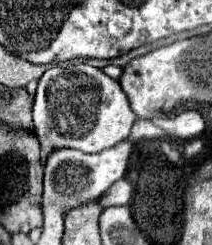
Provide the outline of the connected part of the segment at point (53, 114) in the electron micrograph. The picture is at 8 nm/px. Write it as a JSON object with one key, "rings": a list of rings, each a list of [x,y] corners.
{"rings":[[[71,64],[71,66],[53,66],[53,68],[49,68],[49,70],[41,76],[41,80],[39,80],[37,94],[35,94],[35,102],[33,102],[33,132],[35,132],[35,136],[37,136],[39,142],[41,142],[42,166],[45,166],[45,160],[49,152],[55,150],[55,148],[77,148],[77,150],[81,150],[81,152],[101,152],[101,150],[107,150],[107,148],[117,146],[119,142],[123,142],[123,140],[129,138],[129,132],[131,132],[131,126],[133,126],[135,118],[137,118],[137,116],[135,116],[135,112],[131,110],[129,100],[127,100],[125,92],[121,90],[119,82],[113,80],[113,78],[109,78],[103,70],[99,70],[99,68],[95,68],[95,66],[89,66],[89,64]]]}

